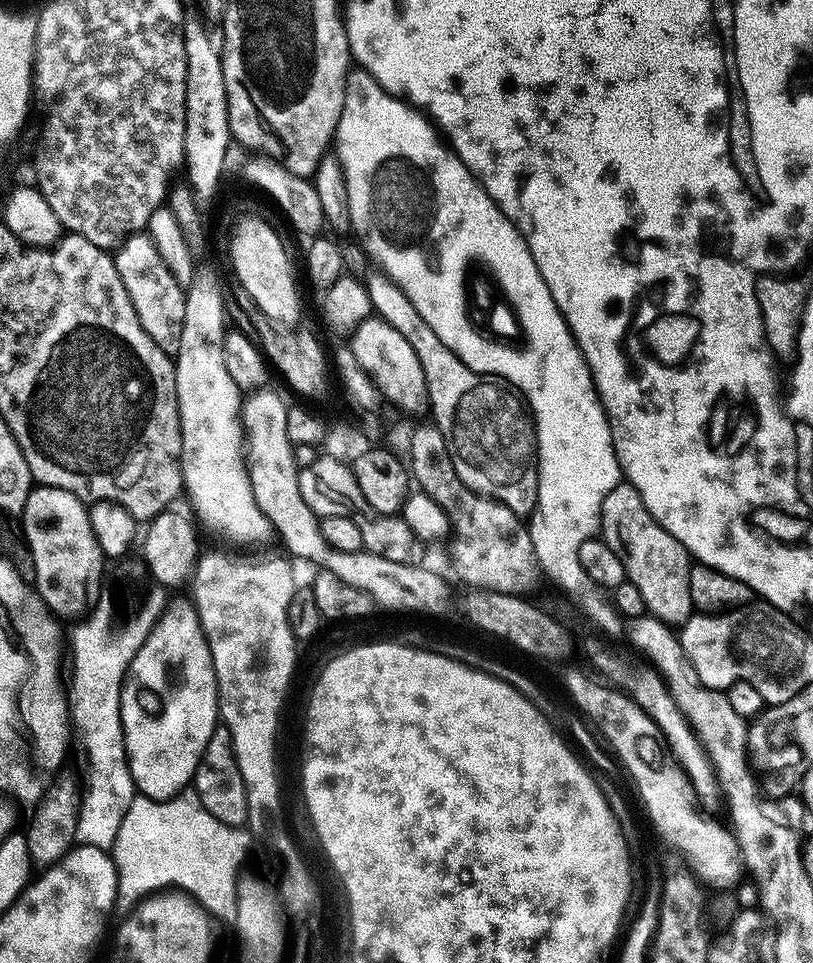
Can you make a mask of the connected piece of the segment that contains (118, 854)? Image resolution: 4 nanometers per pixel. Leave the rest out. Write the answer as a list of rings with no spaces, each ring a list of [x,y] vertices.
[[[194,790],[179,792],[168,800],[151,800],[148,796],[136,794],[118,826],[114,845],[114,863],[116,866],[116,883],[121,897],[131,902],[137,901],[142,895],[166,886],[168,882],[176,882],[178,886],[189,890],[206,906],[222,904],[229,906],[235,893],[235,875],[241,872],[245,863],[244,850],[250,846],[245,833],[238,828],[231,828],[226,822],[220,822],[202,806],[198,794]]]

